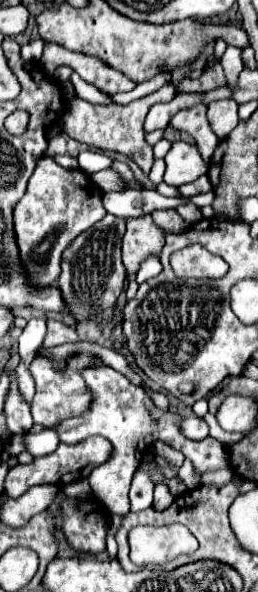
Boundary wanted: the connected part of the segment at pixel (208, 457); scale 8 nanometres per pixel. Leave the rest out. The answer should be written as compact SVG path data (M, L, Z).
M106 365L96 367L96 369L90 367L88 371L84 371L84 379L86 379L88 387L92 387L92 395L96 395L96 399L92 401L92 411L88 411L88 415L80 415L80 419L70 419L68 423L60 423L60 427L54 427L54 429L58 431L60 441L64 441L64 443L80 443L86 437L100 435L114 445L116 455L112 455L110 463L96 467L88 477L88 483L94 491L96 499L110 513L126 515L130 511L128 489L130 489L132 475L140 467L140 457L146 453L146 449L150 449L150 445L154 441L164 441L172 449L182 451L192 461L192 465L198 473L230 467L228 451L220 441L216 441L212 437L206 437L204 441L192 441L186 435L182 435L182 431L178 427L178 423L182 421L182 415L158 409L144 389L134 387L118 371L114 371Z

